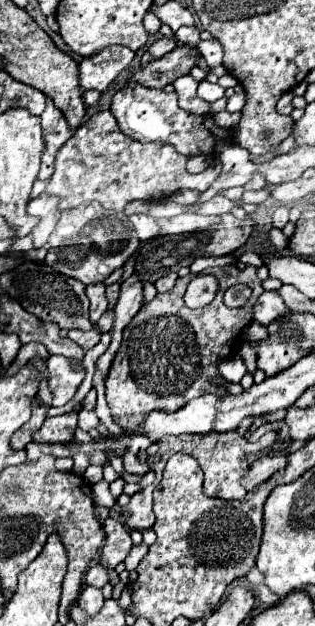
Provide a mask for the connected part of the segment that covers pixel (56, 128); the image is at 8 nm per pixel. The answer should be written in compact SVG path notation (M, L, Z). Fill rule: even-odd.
M47 99L47 107L41 113L41 127L43 127L43 139L45 139L45 151L41 157L41 171L39 179L47 181L53 175L55 167L55 155L63 147L63 143L73 135L69 129L63 113L53 105L51 99Z

